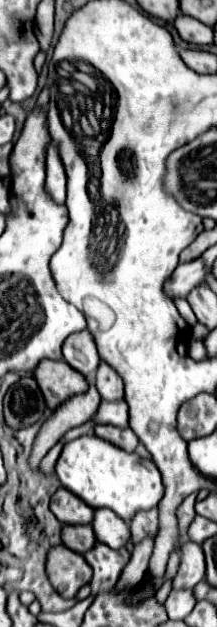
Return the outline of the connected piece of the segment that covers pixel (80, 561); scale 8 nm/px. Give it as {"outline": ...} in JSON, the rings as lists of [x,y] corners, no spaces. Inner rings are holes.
{"outline":[[[59,545],[49,551],[47,575],[59,595],[73,599],[77,591],[91,581],[93,571],[79,553],[73,553],[65,545]]]}

